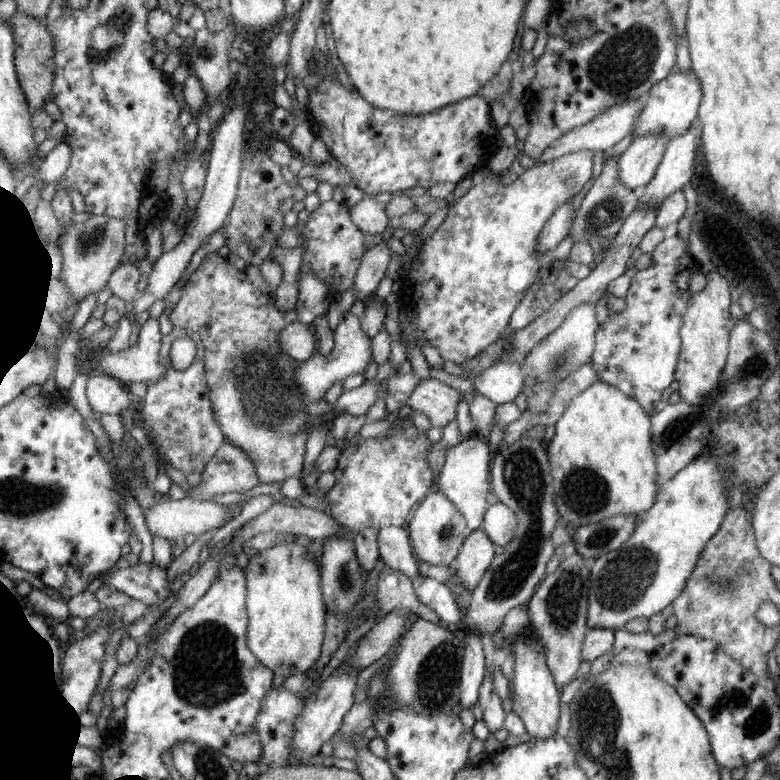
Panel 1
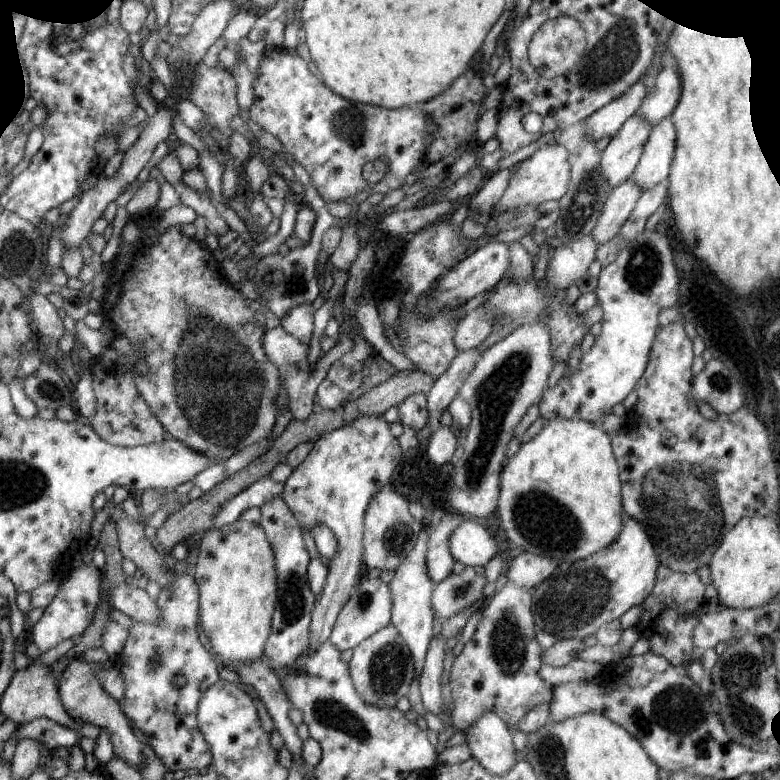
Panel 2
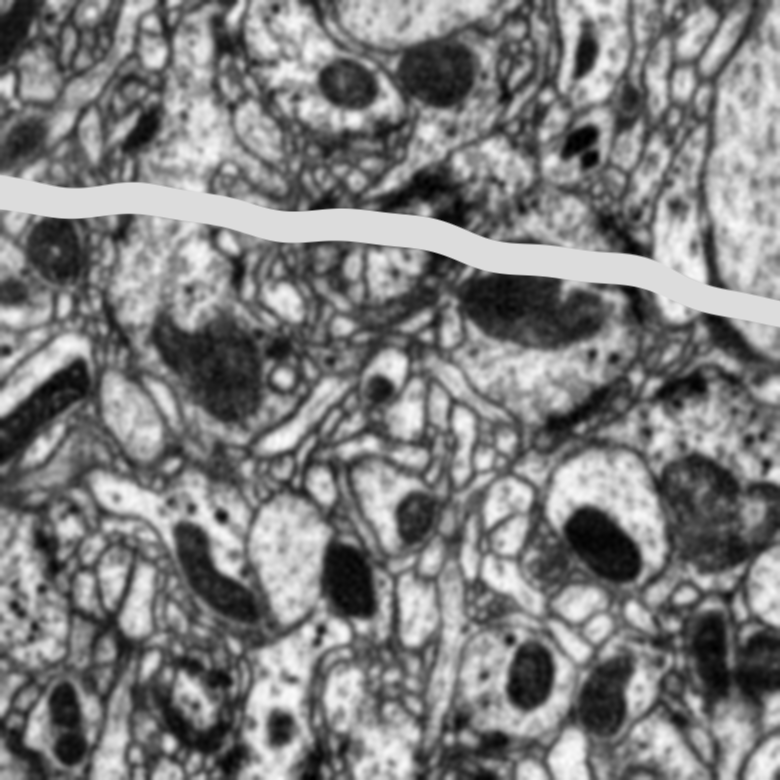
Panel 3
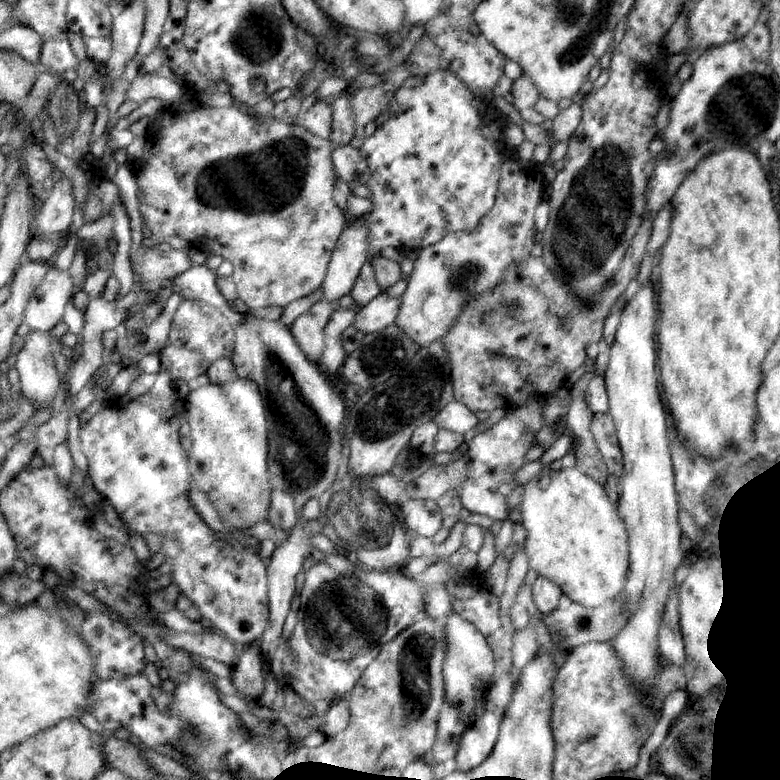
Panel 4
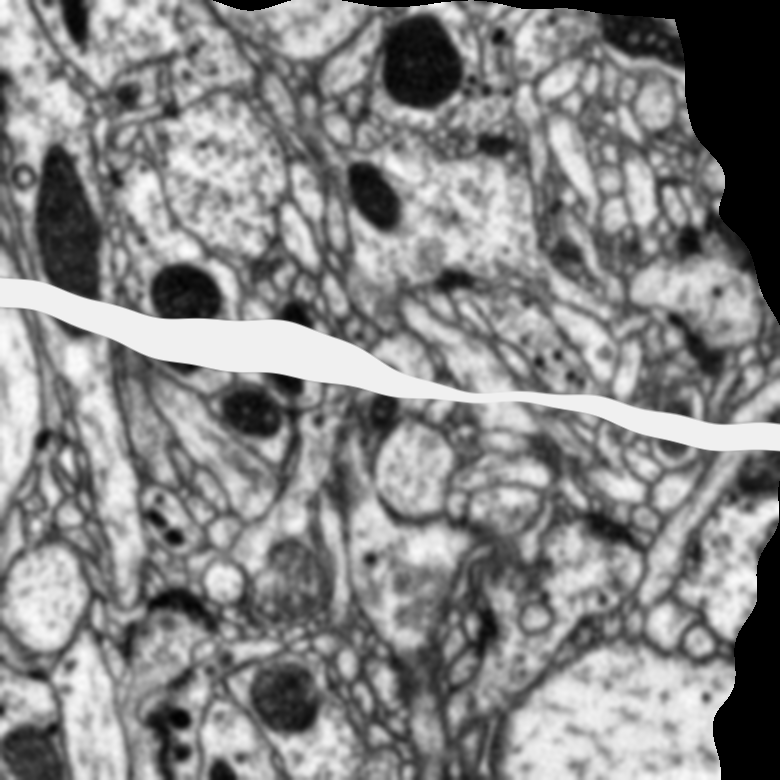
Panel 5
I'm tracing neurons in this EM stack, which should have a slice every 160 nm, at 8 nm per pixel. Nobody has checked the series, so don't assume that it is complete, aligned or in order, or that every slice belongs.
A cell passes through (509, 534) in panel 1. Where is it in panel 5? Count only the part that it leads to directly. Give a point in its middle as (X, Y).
(223, 583)

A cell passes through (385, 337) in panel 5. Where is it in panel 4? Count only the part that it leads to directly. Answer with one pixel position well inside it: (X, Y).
(308, 421)

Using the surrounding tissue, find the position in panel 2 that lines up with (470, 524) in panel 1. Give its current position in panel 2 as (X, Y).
(418, 534)

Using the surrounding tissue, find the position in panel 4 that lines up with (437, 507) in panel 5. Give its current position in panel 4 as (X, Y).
(208, 447)

